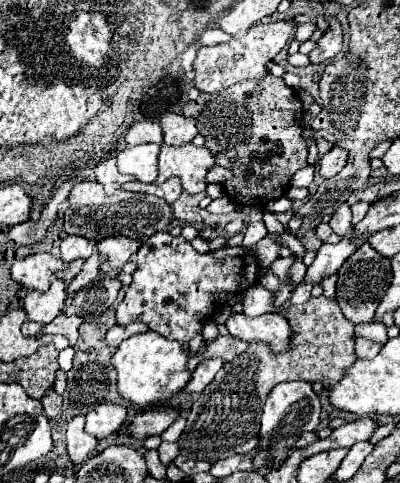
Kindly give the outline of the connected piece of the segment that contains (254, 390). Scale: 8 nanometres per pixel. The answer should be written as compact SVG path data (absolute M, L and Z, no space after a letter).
M325 295L317 297L317 299L309 299L303 305L291 305L285 313L285 319L291 325L293 331L293 349L289 353L283 355L271 355L267 351L267 347L263 347L263 343L251 343L247 347L245 353L237 355L233 361L225 363L223 371L219 371L219 375L215 375L215 379L195 397L191 409L189 409L189 417L187 417L187 425L179 437L179 447L181 447L181 455L187 459L205 459L205 461L219 461L237 453L249 453L257 447L257 439L259 439L259 419L261 419L261 409L263 403L269 395L269 391L281 383L281 381L319 381L323 383L325 389L333 387L335 383L339 383L343 379L343 375L347 373L347 369L355 363L355 325L345 319L345 315L341 313L341 307L337 305L335 299L327 299Z

